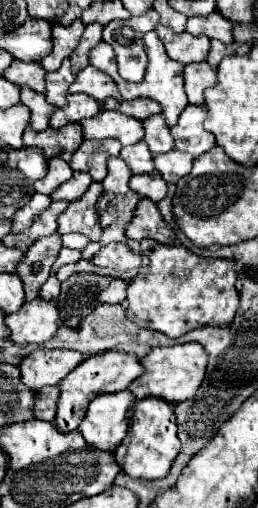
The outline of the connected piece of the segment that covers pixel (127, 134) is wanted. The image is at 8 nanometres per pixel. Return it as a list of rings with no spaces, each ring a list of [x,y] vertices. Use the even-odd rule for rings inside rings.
[[[99,111],[95,117],[83,119],[83,135],[85,139],[117,139],[121,145],[135,145],[143,139],[143,123],[123,115],[119,111]]]

